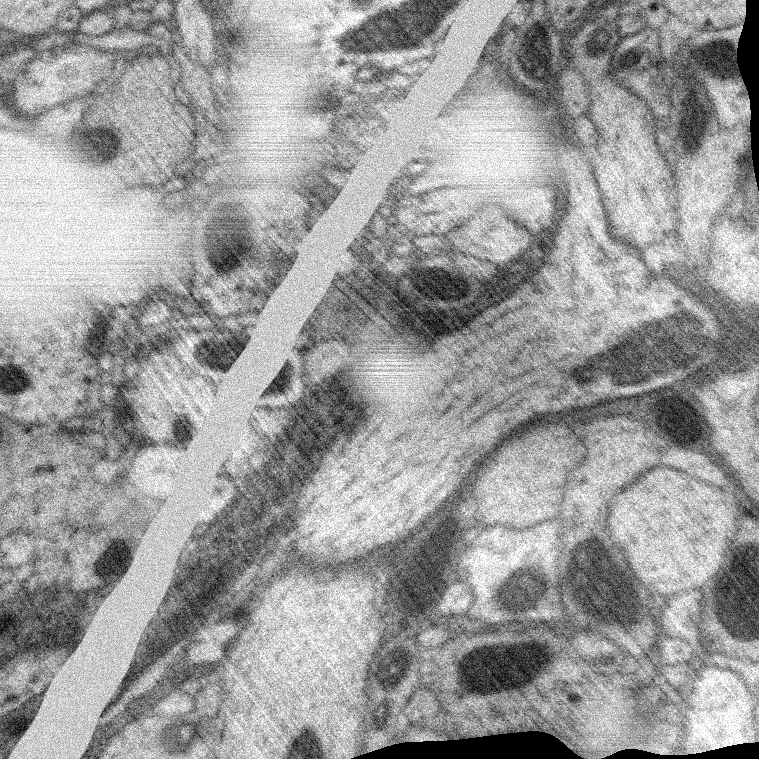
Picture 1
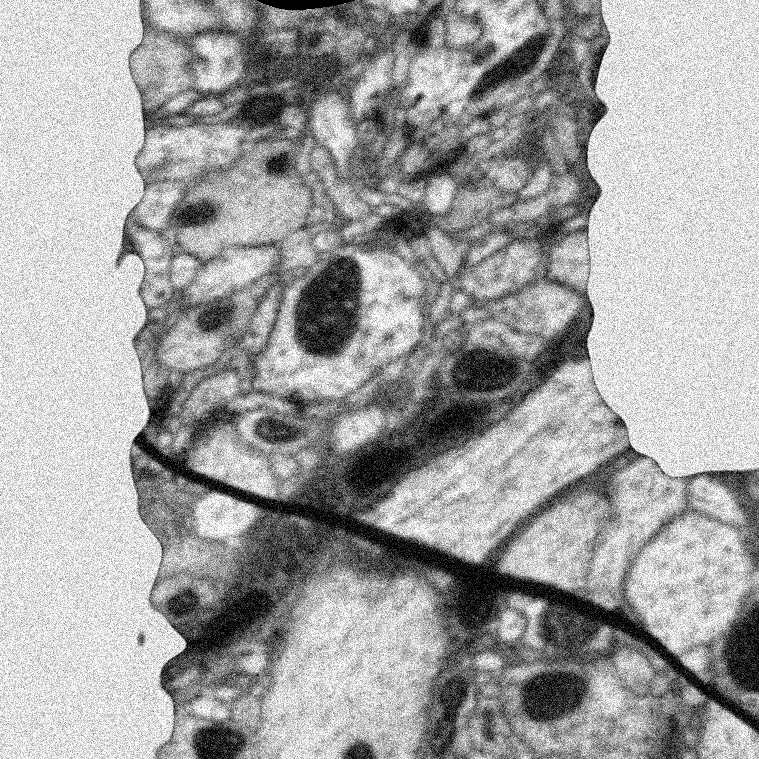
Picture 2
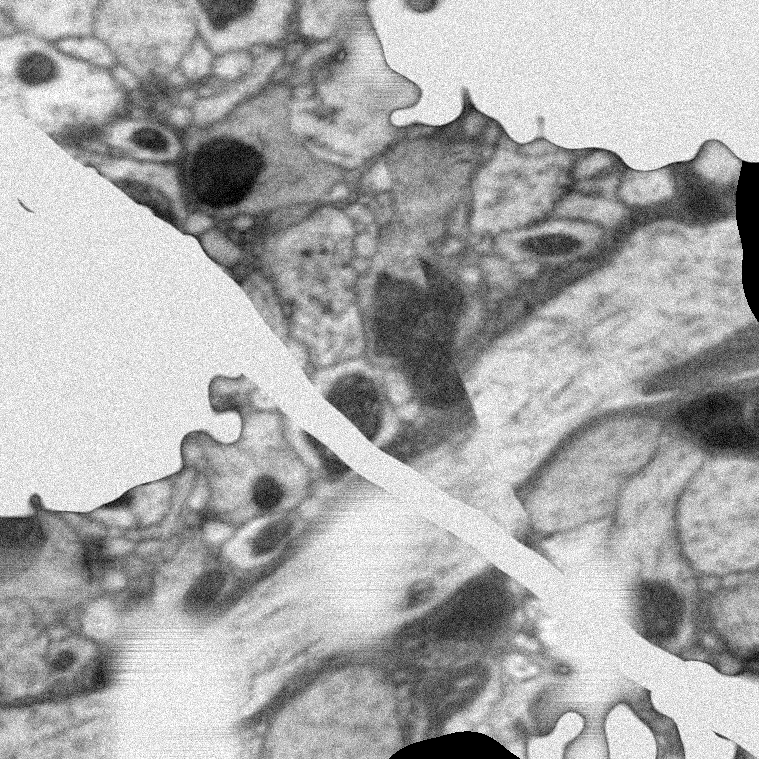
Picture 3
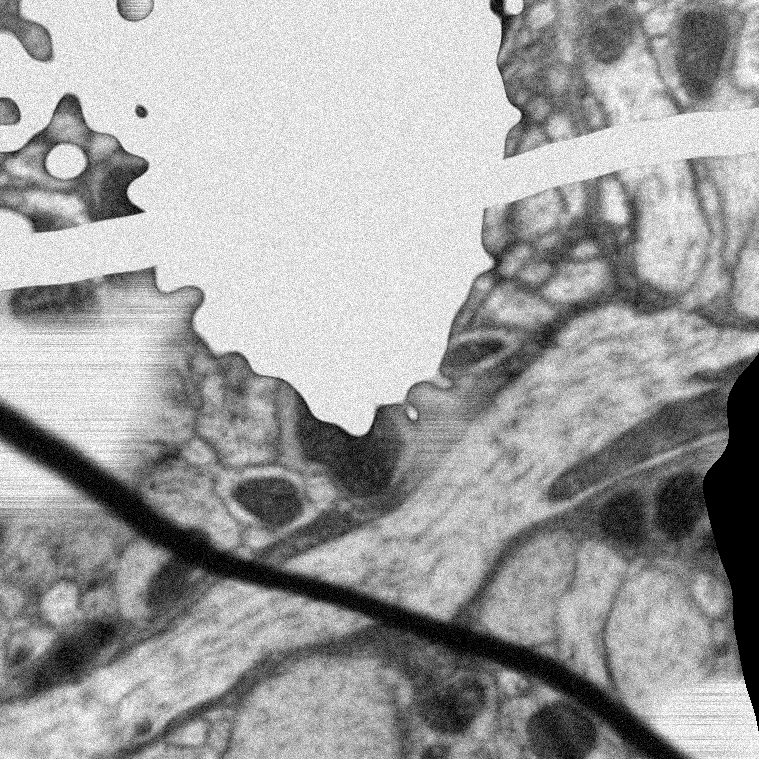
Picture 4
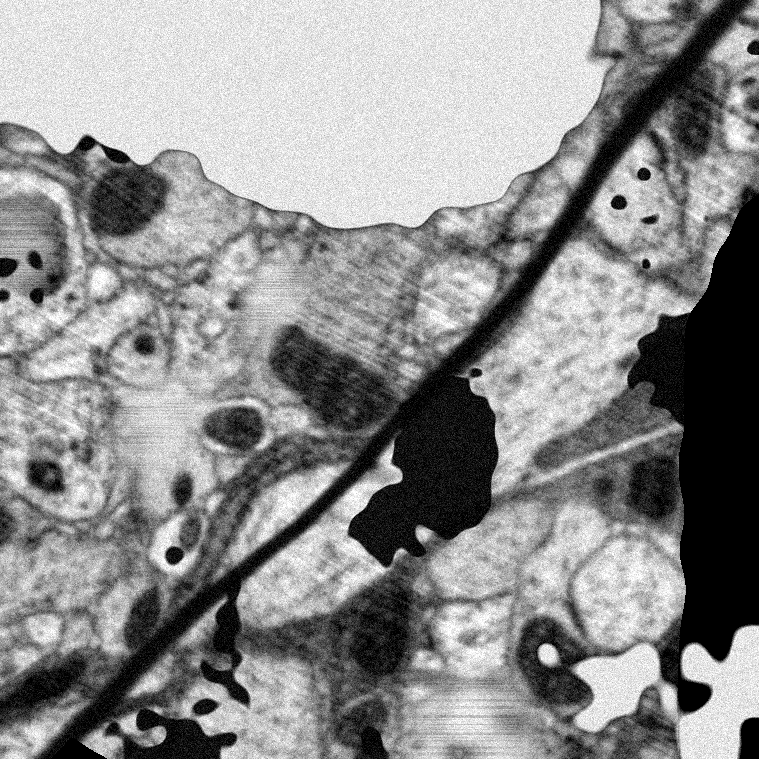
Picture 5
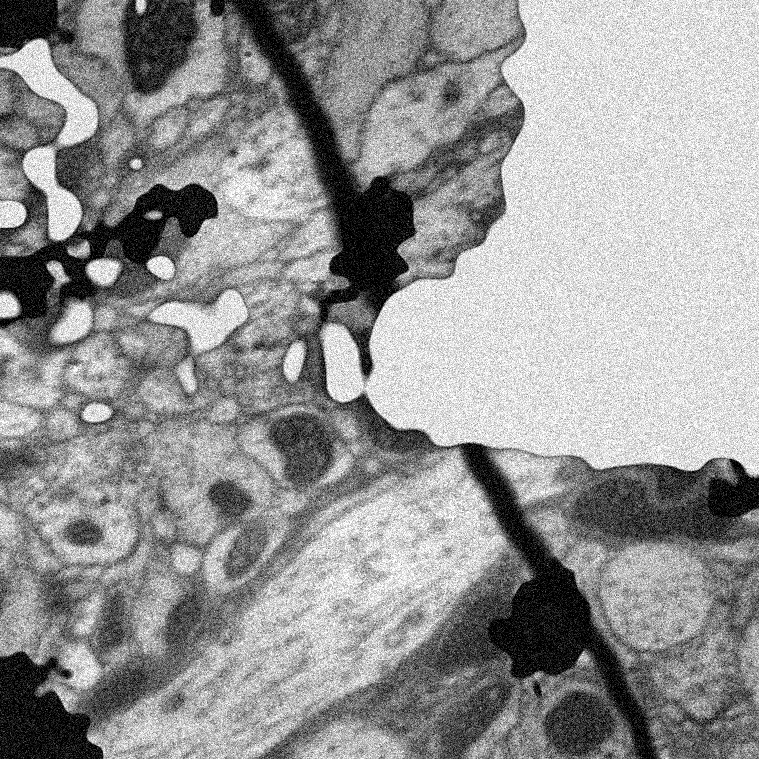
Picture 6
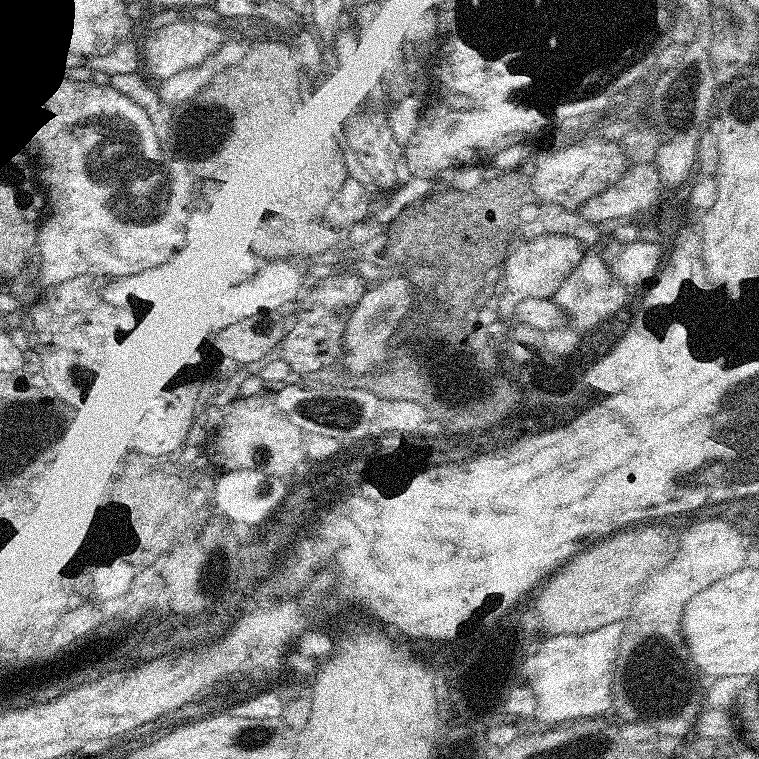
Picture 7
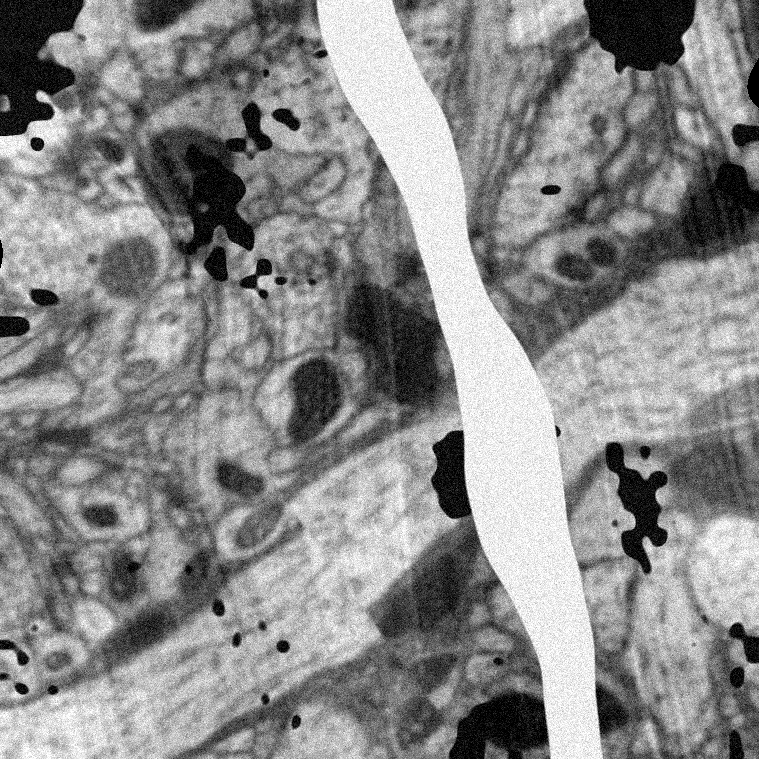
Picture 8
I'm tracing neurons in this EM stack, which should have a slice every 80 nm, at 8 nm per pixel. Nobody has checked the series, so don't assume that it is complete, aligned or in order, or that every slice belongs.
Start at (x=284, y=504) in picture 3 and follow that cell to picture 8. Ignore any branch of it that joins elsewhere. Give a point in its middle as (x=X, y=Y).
(x=219, y=467)

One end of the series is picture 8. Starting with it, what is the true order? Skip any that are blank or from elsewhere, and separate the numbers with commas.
8, 6, 3, 4, 5, 7, 1, 2

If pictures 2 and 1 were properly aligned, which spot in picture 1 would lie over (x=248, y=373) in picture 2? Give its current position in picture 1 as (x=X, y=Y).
(x=172, y=306)

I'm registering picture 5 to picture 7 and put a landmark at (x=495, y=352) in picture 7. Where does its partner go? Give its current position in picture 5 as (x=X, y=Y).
(x=373, y=371)

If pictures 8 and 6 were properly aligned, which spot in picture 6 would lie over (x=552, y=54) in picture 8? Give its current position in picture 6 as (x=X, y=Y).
(x=418, y=168)

